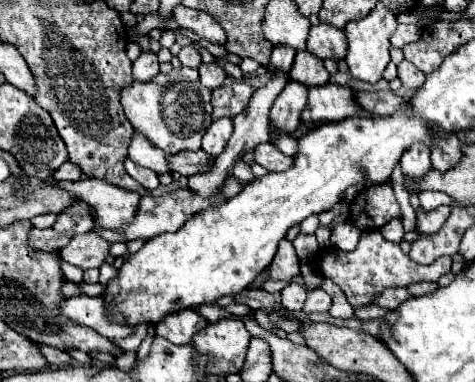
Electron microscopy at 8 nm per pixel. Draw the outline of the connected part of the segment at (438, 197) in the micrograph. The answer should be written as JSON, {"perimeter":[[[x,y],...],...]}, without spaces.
{"perimeter":[[[422,192],[422,194],[418,194],[418,198],[420,198],[420,208],[424,212],[432,212],[440,204],[452,204],[452,198],[446,198],[446,194],[442,194],[442,192]]]}

